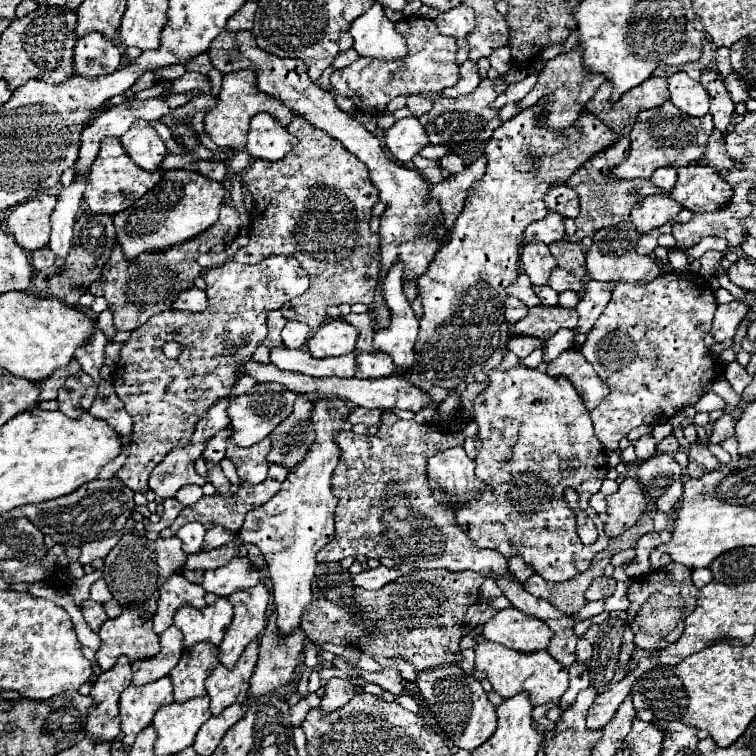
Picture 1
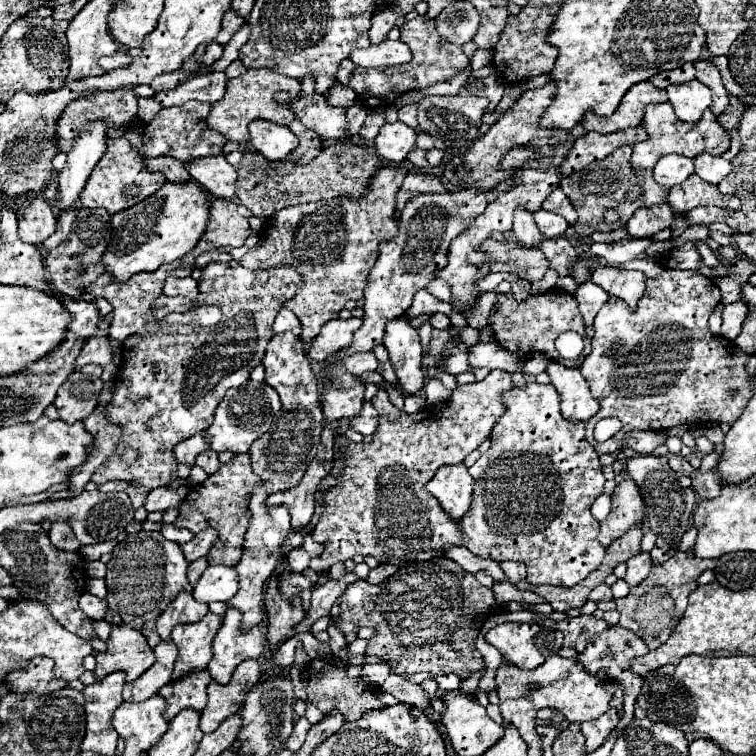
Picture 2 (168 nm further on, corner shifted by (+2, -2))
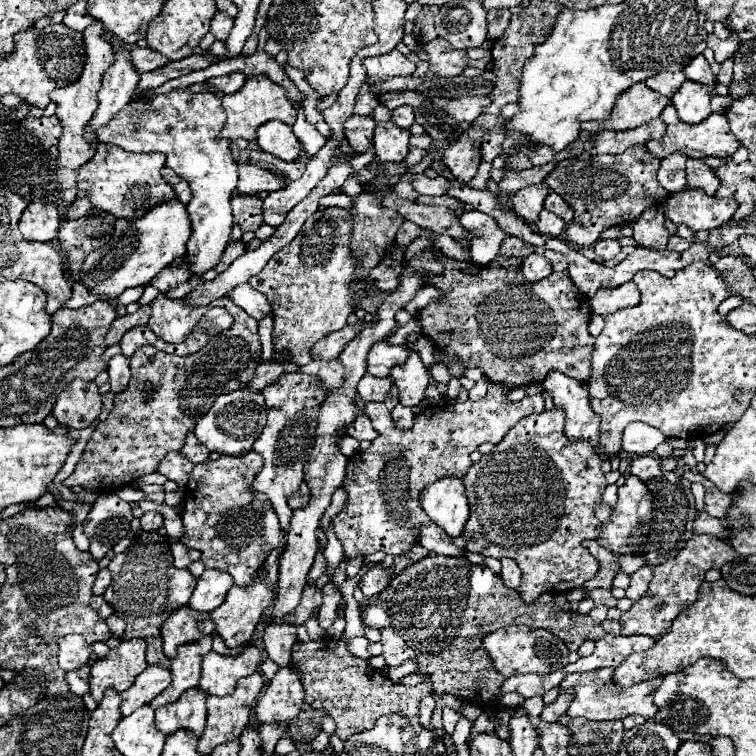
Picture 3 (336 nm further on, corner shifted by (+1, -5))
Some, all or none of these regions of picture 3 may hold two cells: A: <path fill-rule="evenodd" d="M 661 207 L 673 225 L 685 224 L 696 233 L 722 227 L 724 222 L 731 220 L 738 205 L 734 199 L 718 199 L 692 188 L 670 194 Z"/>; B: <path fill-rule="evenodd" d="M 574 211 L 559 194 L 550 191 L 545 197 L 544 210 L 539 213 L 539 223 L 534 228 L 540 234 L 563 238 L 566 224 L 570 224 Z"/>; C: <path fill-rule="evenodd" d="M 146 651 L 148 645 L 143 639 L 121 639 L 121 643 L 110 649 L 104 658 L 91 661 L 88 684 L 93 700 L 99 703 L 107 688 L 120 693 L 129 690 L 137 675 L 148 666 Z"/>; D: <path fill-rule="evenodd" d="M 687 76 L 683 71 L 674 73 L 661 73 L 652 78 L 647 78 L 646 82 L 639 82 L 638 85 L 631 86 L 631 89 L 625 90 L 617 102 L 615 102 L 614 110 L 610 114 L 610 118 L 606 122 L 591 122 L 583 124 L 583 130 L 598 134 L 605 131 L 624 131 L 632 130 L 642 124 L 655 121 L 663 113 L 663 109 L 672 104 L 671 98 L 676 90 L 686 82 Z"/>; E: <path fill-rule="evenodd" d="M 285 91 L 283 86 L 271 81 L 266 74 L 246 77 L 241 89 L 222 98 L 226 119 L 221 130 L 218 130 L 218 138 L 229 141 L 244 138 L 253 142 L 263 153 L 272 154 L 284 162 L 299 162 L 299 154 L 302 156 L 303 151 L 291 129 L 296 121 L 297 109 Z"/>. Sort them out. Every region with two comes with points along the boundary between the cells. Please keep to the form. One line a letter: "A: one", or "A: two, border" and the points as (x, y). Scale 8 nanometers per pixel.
A: one
B: two, border (544, 209), (546, 208), (555, 213), (566, 223)
C: one
D: two, border (643, 83), (656, 92), (669, 99)
E: two, border (290, 126), (278, 119), (265, 121), (255, 131), (254, 143)

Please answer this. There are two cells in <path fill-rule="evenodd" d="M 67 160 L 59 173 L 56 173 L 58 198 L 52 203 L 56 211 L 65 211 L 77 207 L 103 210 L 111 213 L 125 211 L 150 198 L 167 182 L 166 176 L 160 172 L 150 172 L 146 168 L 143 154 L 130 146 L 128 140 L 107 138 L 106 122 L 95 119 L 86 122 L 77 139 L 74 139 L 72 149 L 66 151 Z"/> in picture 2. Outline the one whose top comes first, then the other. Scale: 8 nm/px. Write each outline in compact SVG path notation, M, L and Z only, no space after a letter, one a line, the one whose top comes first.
M102 119L86 122L74 139L72 149L66 151L68 157L64 169L56 173L58 198L52 203L56 211L77 207L82 189L106 148L106 122Z
M123 137L107 138L106 153L90 173L80 194L78 205L81 208L103 208L111 213L111 216L114 216L114 214L125 211L125 209L141 203L144 199L150 198L150 195L156 193L166 182L164 174L150 172L146 168L143 154L139 154L133 146L130 146L128 140L123 139Z

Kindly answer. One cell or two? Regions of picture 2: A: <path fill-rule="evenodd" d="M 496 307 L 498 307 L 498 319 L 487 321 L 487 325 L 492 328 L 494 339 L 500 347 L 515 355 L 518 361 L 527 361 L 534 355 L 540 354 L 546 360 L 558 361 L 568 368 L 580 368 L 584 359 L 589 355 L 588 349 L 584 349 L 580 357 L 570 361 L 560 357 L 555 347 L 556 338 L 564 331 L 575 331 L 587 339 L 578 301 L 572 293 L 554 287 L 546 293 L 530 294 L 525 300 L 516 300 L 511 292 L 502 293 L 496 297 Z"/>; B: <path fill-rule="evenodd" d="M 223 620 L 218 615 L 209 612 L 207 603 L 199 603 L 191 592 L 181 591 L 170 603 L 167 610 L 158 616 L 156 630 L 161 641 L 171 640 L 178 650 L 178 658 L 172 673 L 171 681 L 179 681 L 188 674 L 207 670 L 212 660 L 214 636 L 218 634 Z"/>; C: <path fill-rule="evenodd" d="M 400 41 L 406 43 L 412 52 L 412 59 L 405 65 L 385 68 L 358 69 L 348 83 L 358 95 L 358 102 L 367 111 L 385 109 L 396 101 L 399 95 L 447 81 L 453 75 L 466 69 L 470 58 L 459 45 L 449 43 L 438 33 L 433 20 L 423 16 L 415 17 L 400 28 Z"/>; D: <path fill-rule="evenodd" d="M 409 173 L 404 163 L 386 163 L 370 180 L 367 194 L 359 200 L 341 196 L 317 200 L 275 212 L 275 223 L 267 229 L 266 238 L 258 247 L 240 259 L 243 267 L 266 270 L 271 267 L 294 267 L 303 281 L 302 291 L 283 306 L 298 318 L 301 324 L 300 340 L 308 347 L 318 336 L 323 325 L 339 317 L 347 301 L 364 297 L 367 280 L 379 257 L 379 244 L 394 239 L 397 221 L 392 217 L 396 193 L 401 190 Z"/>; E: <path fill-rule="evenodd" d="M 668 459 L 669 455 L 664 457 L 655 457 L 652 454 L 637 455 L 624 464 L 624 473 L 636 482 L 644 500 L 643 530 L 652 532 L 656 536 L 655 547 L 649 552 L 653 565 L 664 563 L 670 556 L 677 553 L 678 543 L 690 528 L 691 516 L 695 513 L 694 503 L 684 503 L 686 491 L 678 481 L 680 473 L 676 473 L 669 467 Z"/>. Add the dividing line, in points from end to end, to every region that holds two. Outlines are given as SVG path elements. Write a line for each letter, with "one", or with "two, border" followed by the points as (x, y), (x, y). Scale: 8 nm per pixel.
A: one
B: two, border (209, 612), (196, 622), (177, 624), (170, 633), (171, 639)
C: one
D: one
E: one

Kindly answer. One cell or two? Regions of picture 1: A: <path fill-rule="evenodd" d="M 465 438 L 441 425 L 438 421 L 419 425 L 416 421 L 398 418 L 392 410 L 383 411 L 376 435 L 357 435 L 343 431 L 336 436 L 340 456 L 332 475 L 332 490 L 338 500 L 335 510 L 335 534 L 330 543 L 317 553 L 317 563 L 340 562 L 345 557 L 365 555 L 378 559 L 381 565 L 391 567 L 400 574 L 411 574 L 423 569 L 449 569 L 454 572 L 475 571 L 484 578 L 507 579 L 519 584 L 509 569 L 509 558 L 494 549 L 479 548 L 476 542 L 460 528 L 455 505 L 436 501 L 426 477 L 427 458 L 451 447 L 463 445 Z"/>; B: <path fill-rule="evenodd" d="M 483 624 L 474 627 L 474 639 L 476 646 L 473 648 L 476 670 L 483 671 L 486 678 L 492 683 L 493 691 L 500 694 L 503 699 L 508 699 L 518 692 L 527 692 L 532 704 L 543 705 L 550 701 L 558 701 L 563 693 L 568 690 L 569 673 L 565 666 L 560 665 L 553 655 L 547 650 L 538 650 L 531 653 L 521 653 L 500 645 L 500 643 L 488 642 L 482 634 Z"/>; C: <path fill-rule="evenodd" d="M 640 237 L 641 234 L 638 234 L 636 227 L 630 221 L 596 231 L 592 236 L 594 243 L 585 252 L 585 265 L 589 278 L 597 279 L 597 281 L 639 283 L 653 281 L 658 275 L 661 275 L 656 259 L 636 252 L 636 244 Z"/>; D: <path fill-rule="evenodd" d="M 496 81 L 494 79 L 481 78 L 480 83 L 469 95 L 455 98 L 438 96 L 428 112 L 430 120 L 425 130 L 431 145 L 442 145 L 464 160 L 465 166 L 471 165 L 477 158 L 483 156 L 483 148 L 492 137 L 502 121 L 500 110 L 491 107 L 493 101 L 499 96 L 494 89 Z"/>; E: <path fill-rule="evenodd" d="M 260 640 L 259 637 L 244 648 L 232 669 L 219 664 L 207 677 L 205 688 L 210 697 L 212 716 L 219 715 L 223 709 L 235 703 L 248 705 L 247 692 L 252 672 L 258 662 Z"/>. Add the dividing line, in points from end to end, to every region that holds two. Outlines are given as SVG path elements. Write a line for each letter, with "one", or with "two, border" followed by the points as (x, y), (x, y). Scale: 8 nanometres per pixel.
A: one
B: one
C: one
D: one
E: one

